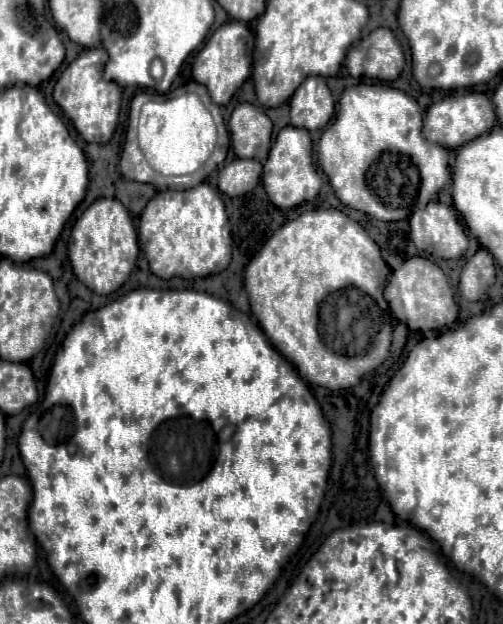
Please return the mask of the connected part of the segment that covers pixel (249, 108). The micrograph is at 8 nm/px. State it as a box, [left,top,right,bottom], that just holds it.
[229,104,271,160]

